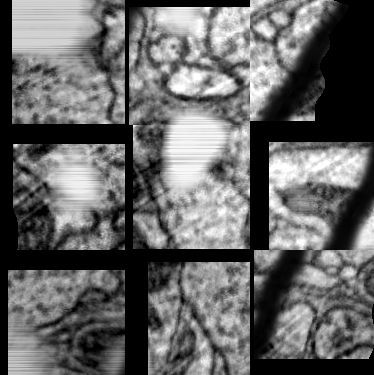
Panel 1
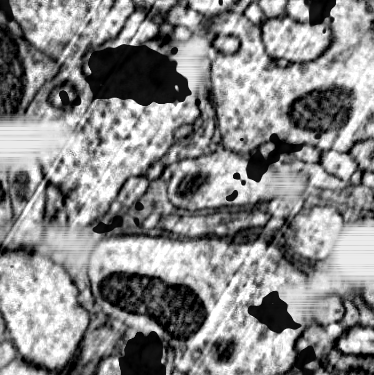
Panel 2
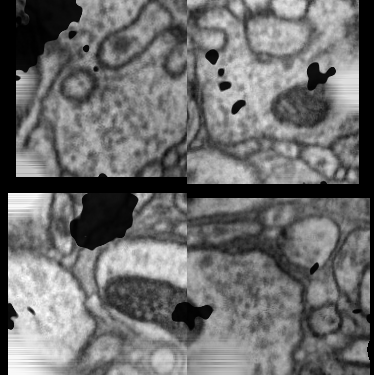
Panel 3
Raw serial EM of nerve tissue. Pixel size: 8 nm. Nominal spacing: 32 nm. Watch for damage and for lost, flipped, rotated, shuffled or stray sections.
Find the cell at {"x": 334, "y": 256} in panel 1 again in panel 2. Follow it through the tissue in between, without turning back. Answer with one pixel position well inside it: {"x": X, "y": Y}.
{"x": 341, "y": 165}

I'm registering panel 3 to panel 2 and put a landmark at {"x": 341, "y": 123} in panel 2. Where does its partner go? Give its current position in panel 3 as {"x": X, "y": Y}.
{"x": 326, "y": 119}

